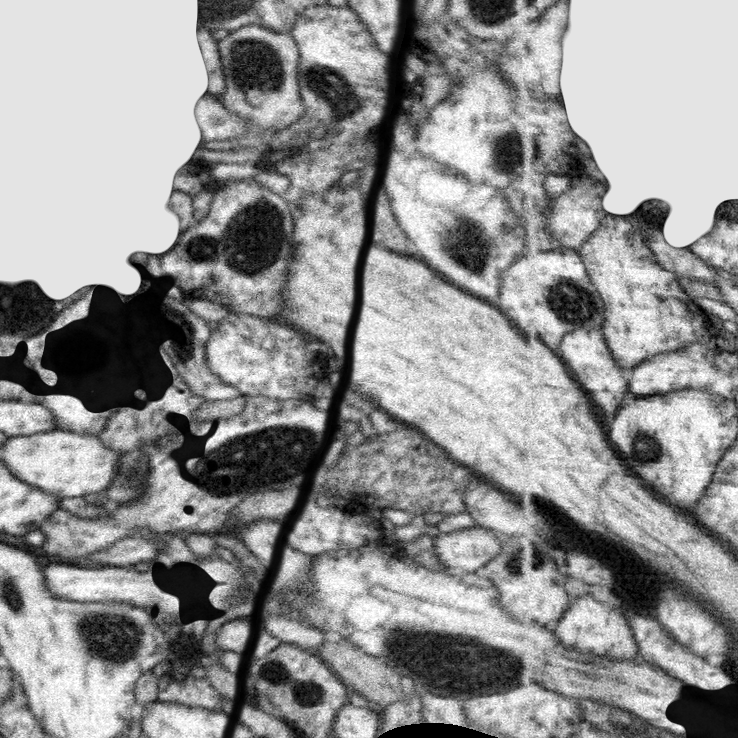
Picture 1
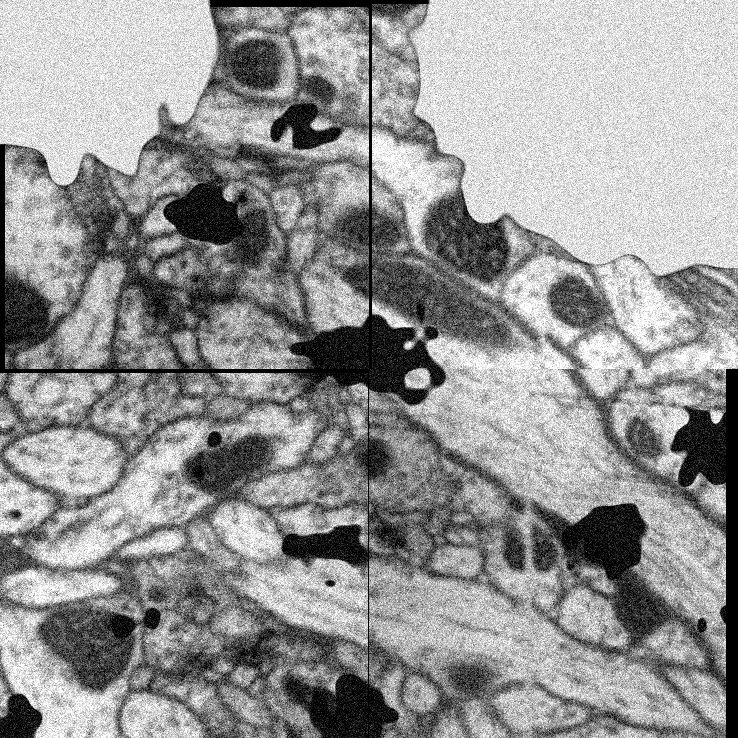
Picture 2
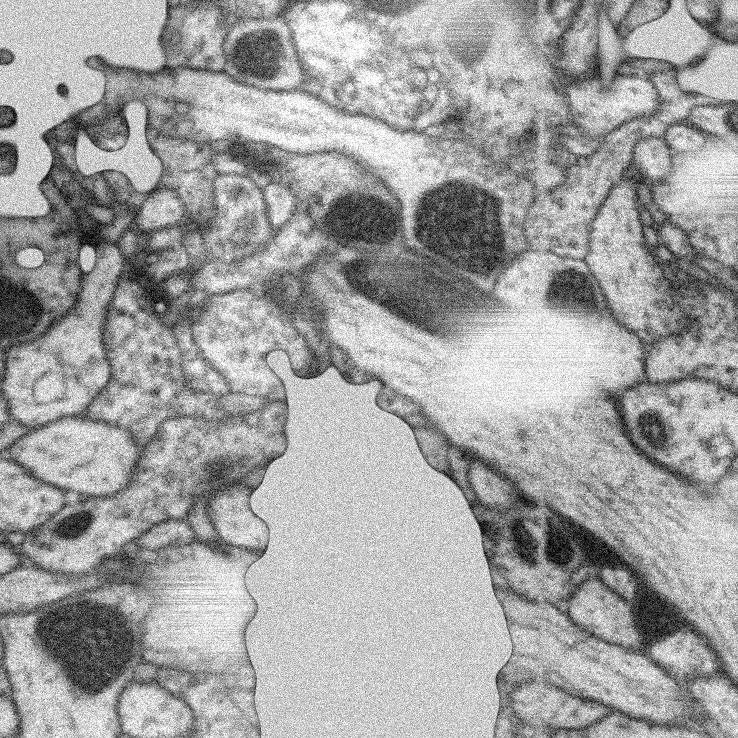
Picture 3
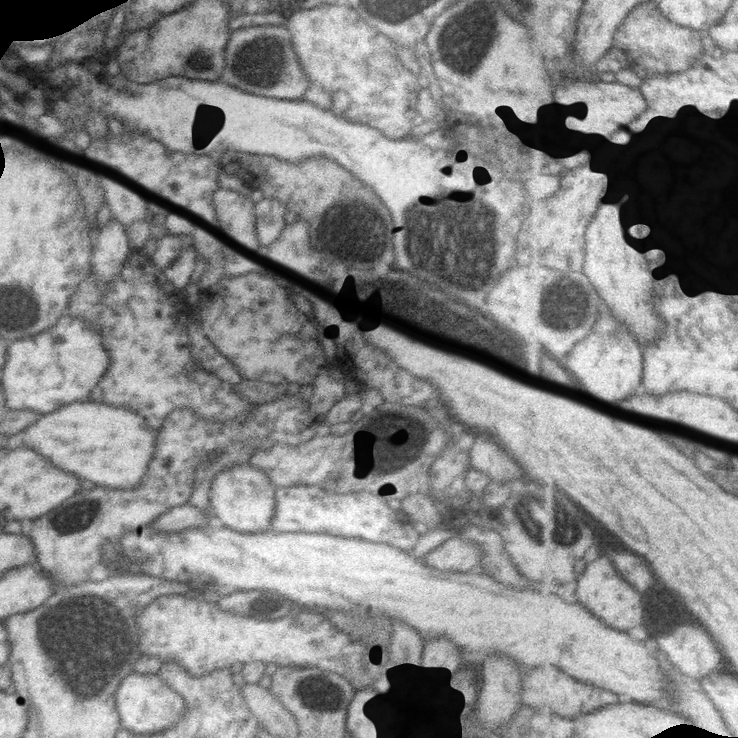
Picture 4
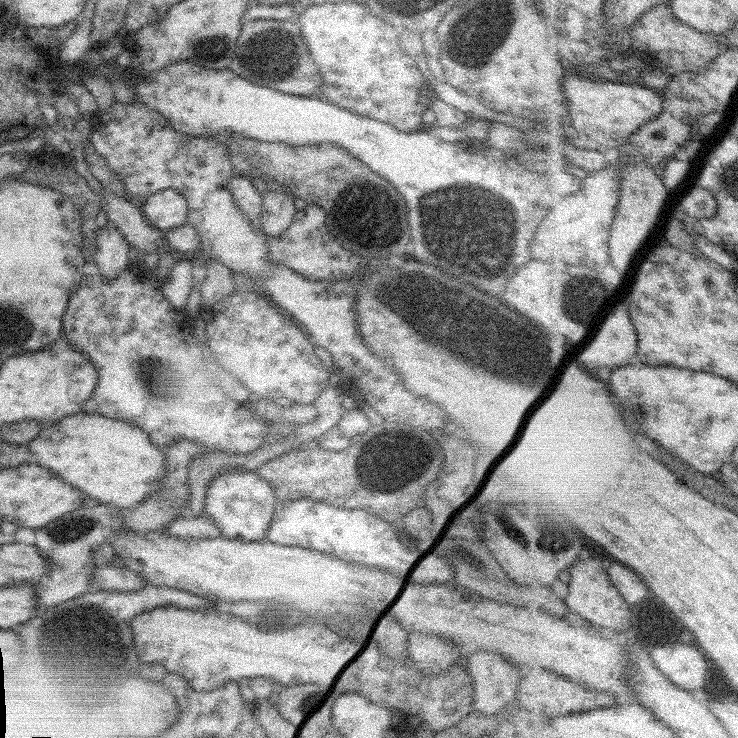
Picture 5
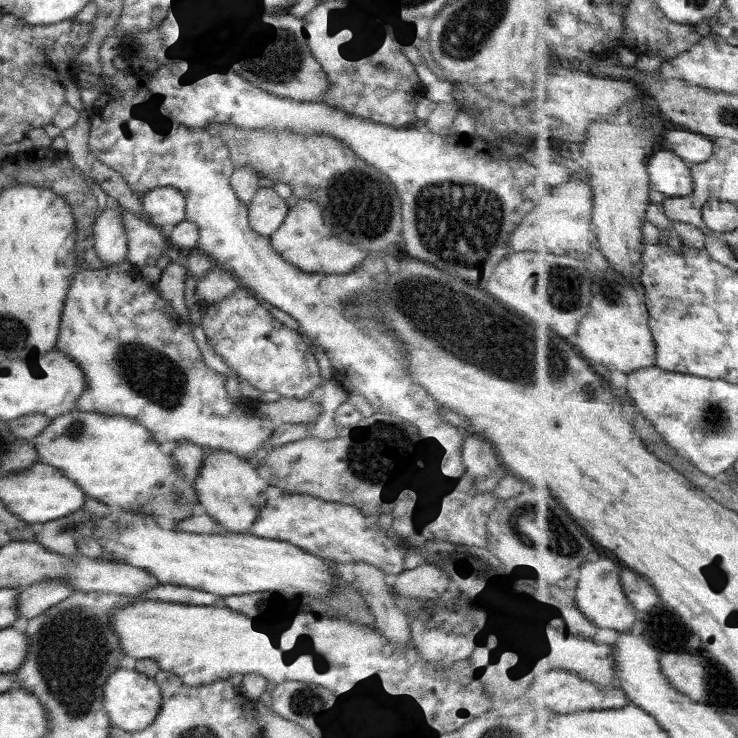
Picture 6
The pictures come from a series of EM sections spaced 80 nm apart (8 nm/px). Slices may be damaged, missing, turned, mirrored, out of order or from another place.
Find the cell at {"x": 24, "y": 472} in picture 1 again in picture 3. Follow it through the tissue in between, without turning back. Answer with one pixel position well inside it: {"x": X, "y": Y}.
{"x": 79, "y": 455}

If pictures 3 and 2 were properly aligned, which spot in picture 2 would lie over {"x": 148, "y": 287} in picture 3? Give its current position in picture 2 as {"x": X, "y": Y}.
{"x": 153, "y": 294}

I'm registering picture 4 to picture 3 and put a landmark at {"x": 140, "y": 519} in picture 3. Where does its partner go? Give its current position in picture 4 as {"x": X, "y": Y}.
{"x": 145, "y": 508}

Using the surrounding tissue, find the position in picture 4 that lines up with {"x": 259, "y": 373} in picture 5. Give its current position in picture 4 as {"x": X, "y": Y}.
{"x": 258, "y": 355}

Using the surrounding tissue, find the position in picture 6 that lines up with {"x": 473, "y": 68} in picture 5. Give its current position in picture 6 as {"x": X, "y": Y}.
{"x": 465, "y": 63}

